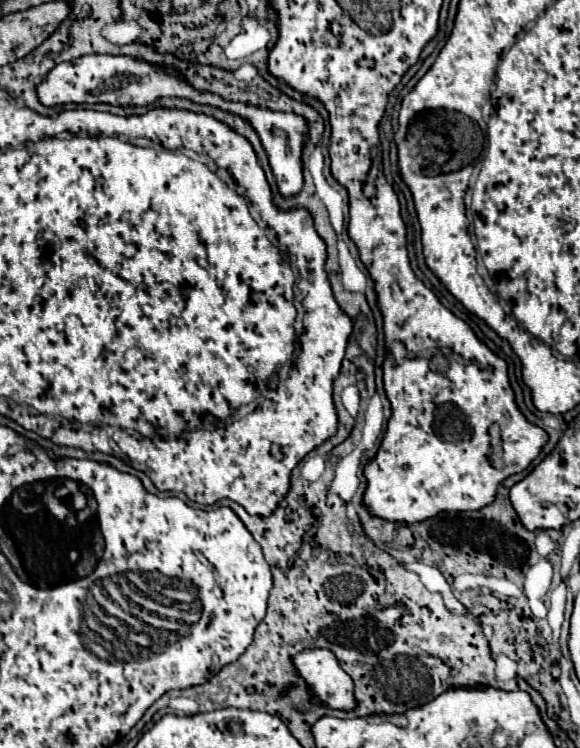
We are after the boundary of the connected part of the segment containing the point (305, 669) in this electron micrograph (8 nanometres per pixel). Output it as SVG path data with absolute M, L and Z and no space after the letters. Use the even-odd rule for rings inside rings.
M306 649L292 657L296 673L308 683L310 701L330 709L352 711L356 707L354 681L338 665L328 649Z

